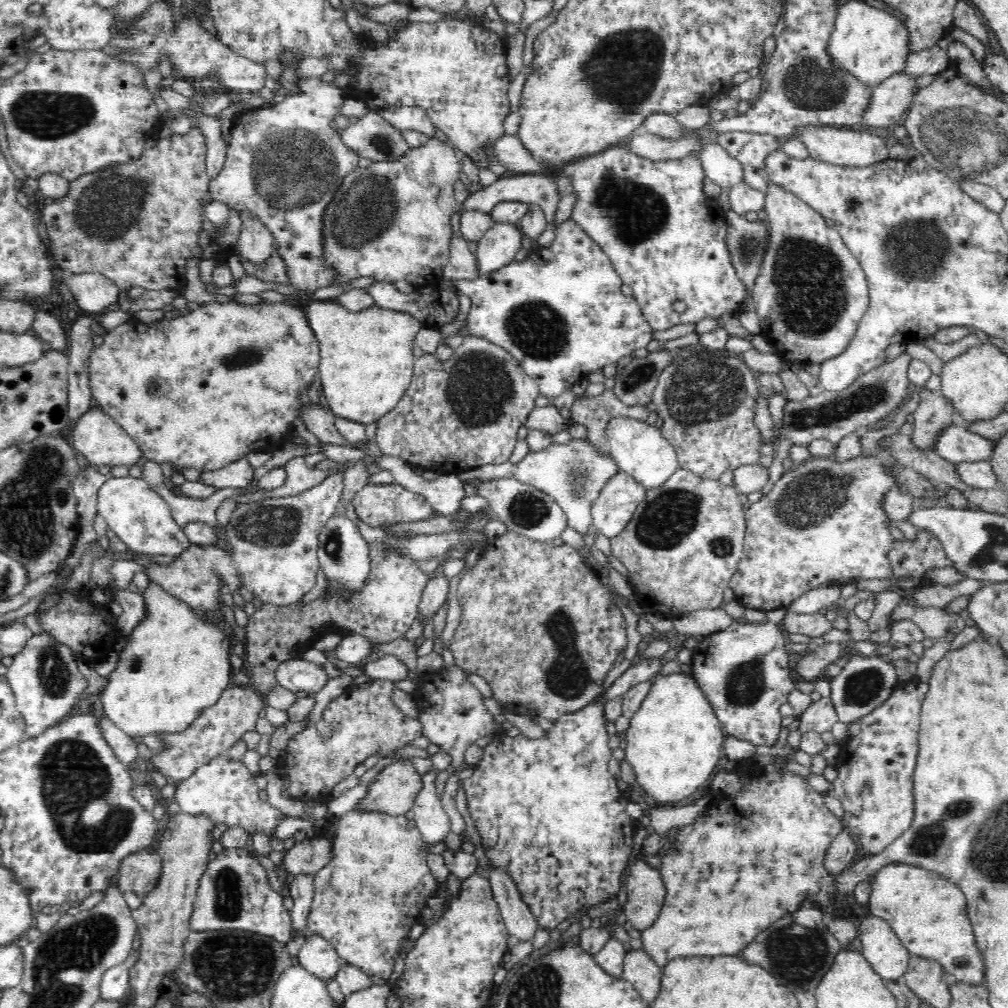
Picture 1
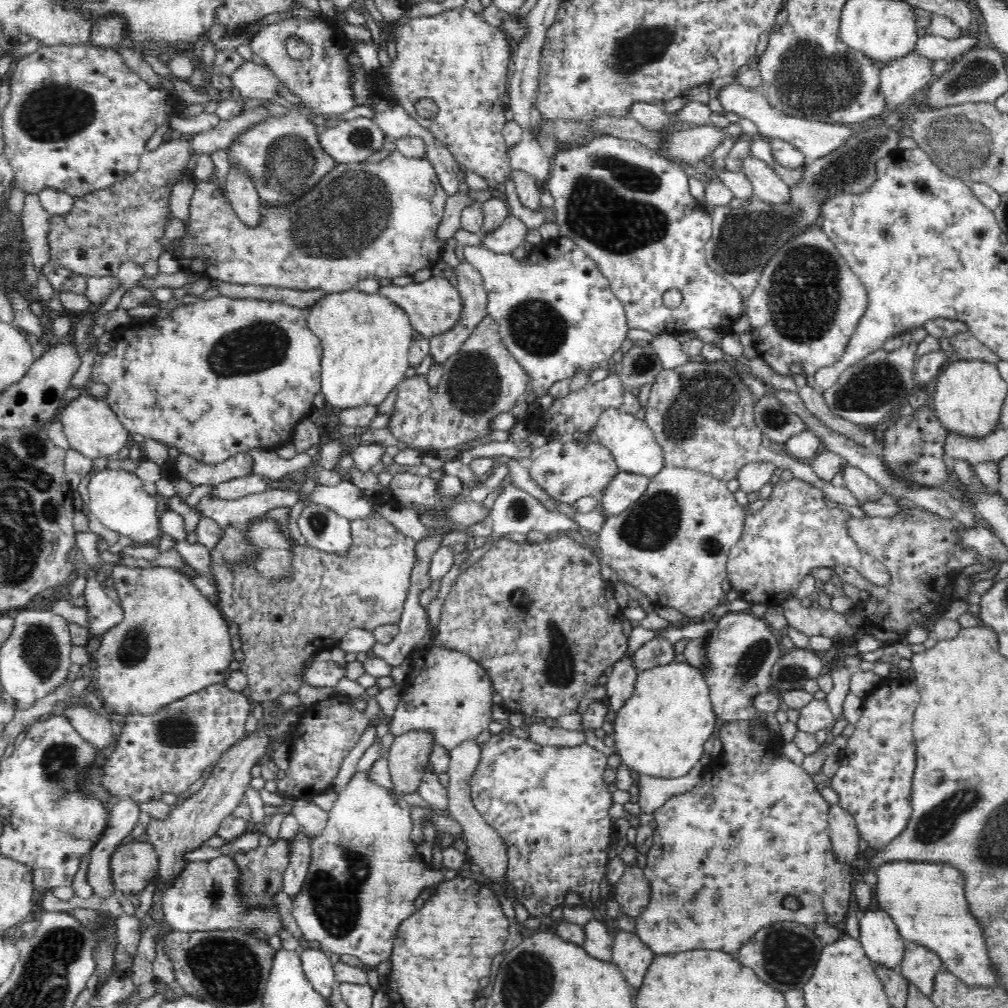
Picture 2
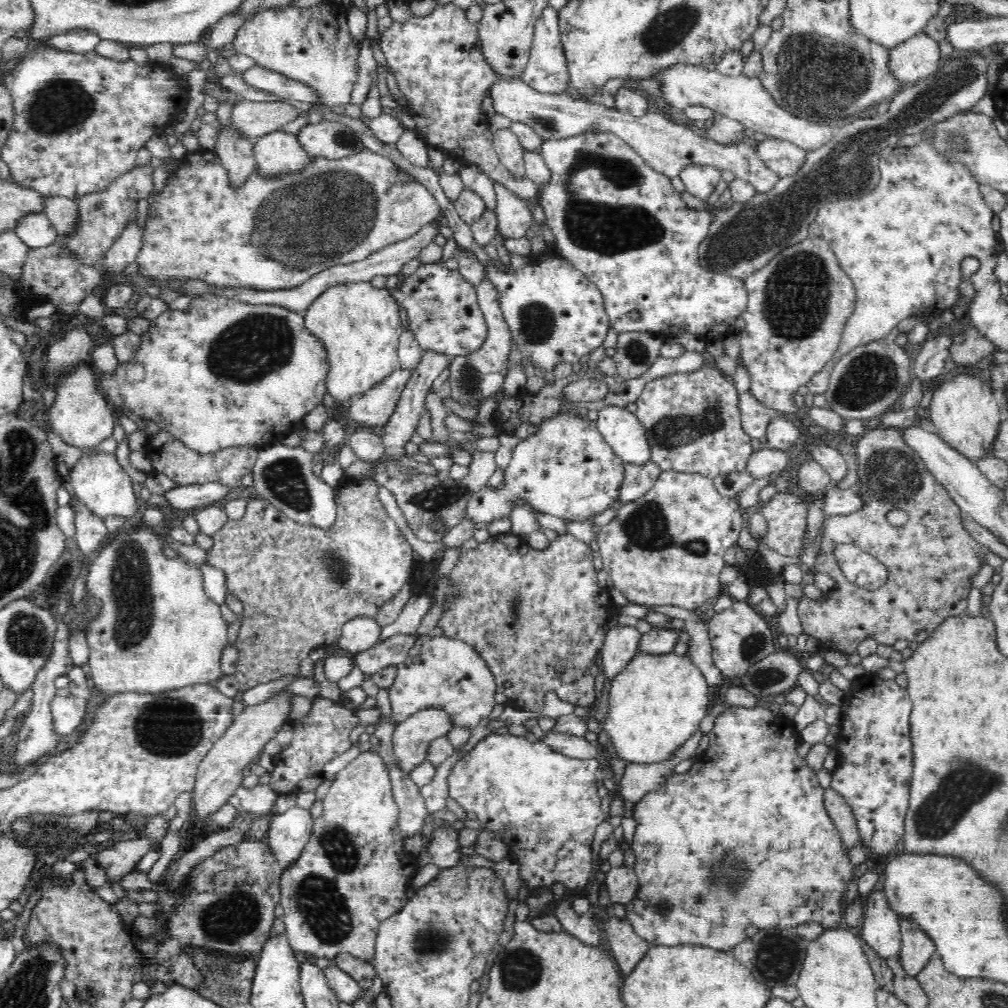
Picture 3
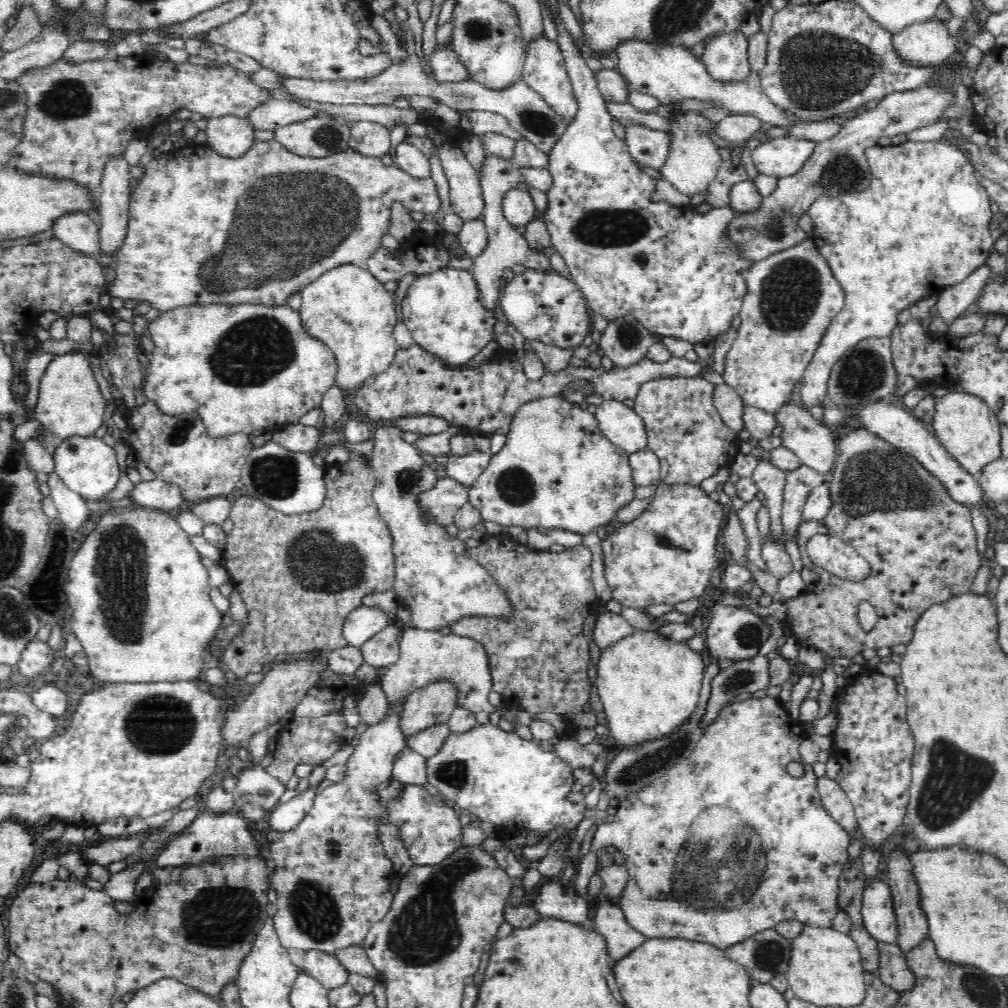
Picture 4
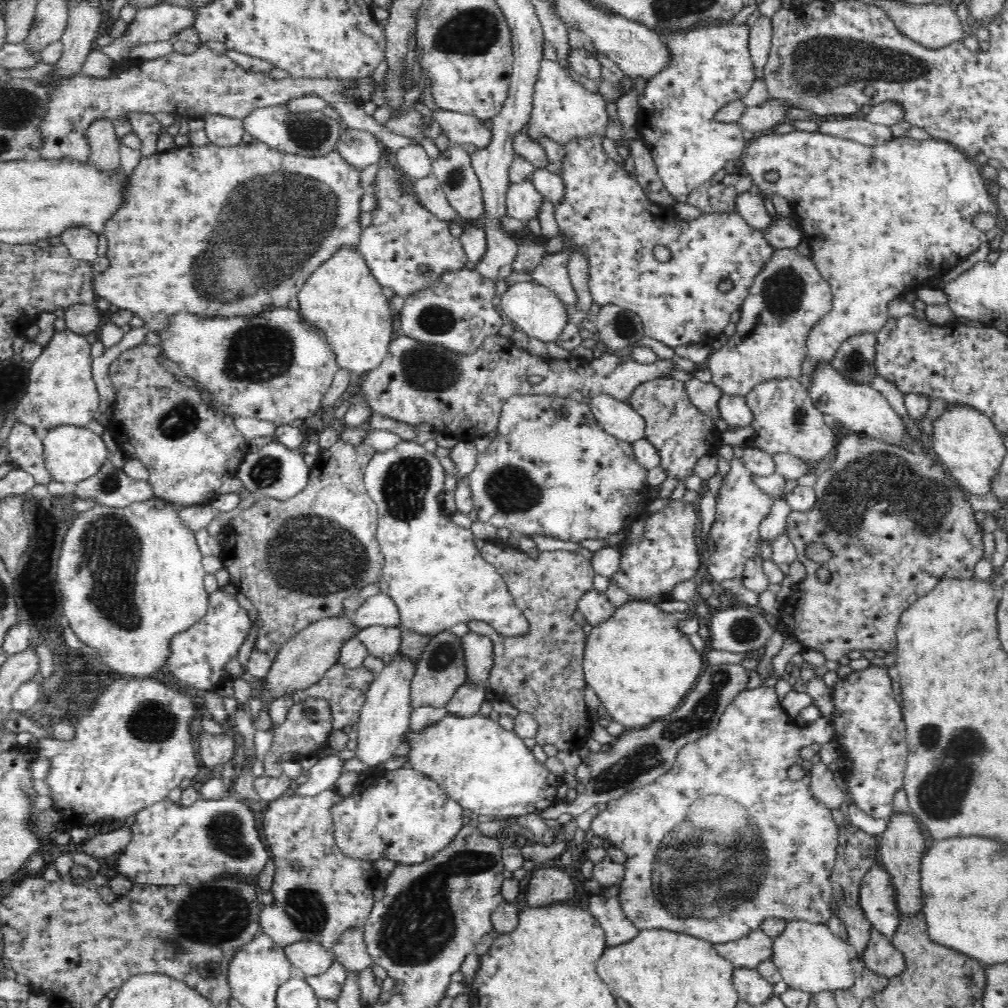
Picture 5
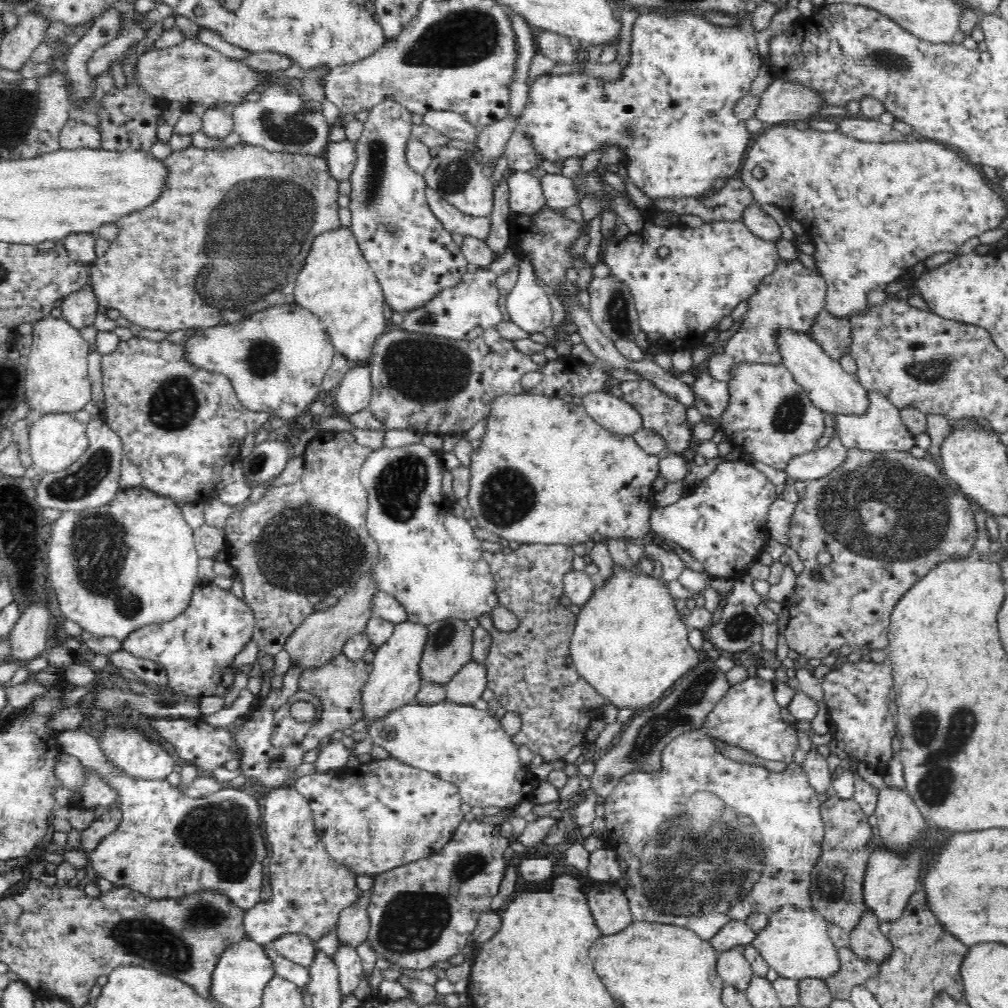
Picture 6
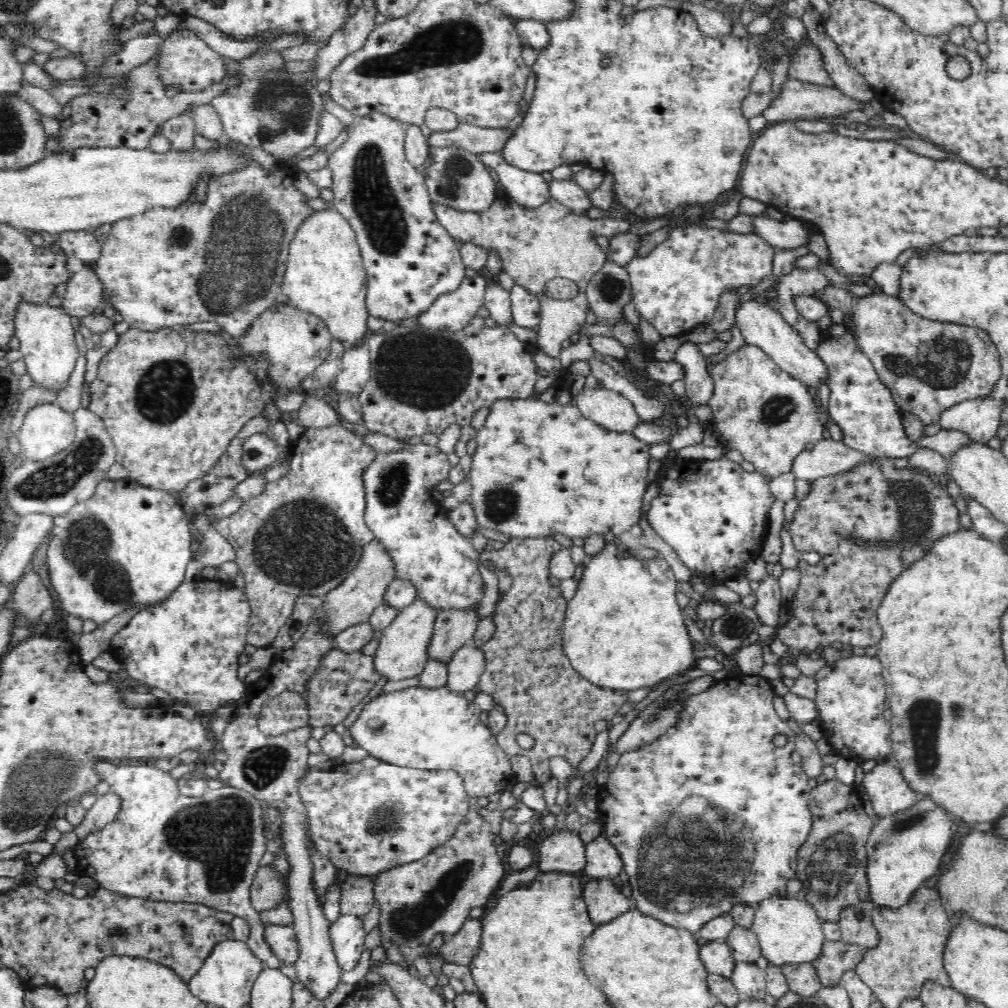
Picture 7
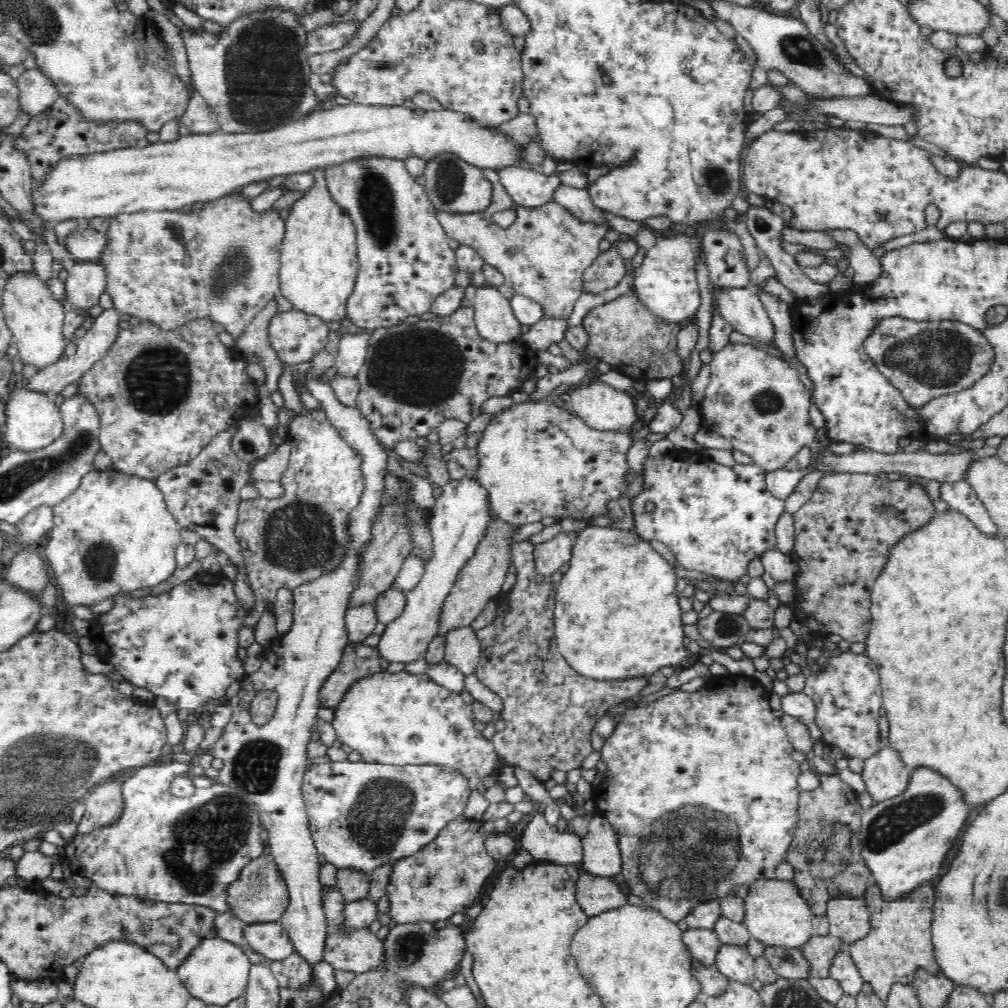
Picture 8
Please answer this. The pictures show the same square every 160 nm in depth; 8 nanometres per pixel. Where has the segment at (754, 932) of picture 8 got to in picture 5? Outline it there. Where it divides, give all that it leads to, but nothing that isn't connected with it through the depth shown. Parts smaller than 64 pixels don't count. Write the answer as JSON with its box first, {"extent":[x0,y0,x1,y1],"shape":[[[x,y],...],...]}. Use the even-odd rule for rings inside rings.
{"extent":[771,918,854,994],"shape":[[[802,918],[785,919],[782,932],[771,940],[772,958],[771,962],[780,972],[783,981],[788,987],[814,994],[814,992],[836,992],[836,990],[846,990],[854,984],[854,969],[850,965],[850,957],[847,952],[847,942],[838,938],[827,924],[816,923],[814,920],[804,920]]]}

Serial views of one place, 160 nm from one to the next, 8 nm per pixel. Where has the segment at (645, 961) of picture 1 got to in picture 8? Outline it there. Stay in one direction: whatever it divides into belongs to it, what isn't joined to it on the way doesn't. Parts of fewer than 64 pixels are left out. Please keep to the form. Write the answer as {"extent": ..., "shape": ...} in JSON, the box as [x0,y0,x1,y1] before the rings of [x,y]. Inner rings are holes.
{"extent":[575,873,630,917],"shape":[[[592,873],[579,874],[575,889],[576,900],[589,917],[622,906],[630,900],[616,880]]]}

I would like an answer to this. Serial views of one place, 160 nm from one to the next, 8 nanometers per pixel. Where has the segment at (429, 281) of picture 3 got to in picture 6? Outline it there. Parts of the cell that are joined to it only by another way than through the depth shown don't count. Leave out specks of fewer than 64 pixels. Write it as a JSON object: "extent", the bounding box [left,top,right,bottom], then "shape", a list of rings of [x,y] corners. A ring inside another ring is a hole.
{"extent":[400,268,502,339],"shape":[[[481,268],[474,273],[467,272],[458,286],[442,290],[430,302],[426,302],[422,308],[404,313],[400,328],[447,339],[473,339],[488,327],[495,327],[502,318],[496,280],[497,275],[488,268]]]}

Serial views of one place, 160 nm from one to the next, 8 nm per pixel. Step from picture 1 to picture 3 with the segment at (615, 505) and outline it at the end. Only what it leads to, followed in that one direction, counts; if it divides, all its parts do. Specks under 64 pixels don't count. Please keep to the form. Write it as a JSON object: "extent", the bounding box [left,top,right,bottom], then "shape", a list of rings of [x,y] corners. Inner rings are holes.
{"extent":[619,458,663,503],"shape":[[[651,458],[642,464],[626,463],[625,468],[625,480],[619,499],[622,503],[628,503],[637,500],[640,496],[645,496],[663,473],[660,465]]]}

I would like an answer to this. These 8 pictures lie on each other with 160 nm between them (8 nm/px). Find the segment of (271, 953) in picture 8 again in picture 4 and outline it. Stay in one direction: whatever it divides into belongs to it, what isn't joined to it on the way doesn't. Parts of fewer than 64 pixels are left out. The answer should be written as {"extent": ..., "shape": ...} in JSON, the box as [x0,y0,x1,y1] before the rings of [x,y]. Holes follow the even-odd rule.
{"extent":[300,950,349,990],"shape":[[[306,950],[302,956],[300,972],[314,978],[327,990],[348,983],[349,973],[340,965],[334,954],[320,950]]]}

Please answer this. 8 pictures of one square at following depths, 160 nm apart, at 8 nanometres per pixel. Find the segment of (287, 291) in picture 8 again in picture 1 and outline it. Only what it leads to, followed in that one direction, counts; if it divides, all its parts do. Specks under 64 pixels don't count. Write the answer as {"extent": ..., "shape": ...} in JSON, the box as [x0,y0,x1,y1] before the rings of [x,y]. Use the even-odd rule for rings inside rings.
{"extent":[306,300,422,425],"shape":[[[325,300],[306,302],[307,321],[320,345],[320,380],[330,411],[336,417],[365,425],[384,416],[410,384],[414,337],[422,327],[411,314],[377,305],[350,312],[342,304]]]}

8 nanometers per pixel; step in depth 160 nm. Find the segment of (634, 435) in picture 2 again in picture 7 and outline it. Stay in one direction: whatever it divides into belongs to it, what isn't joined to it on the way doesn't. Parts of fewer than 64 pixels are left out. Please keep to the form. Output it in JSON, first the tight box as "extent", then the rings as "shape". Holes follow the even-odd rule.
{"extent":[573,386,641,433],"shape":[[[604,386],[581,389],[573,402],[584,418],[609,431],[632,433],[641,422],[631,400]]]}

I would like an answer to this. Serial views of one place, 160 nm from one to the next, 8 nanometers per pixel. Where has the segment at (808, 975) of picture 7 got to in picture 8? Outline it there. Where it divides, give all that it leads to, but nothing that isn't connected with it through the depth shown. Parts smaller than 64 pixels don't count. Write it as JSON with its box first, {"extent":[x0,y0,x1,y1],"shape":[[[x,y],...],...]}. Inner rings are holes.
{"extent":[764,945,809,978],"shape":[[[765,945],[764,959],[779,976],[785,978],[809,978],[808,963],[800,949],[784,948],[782,945]]]}

